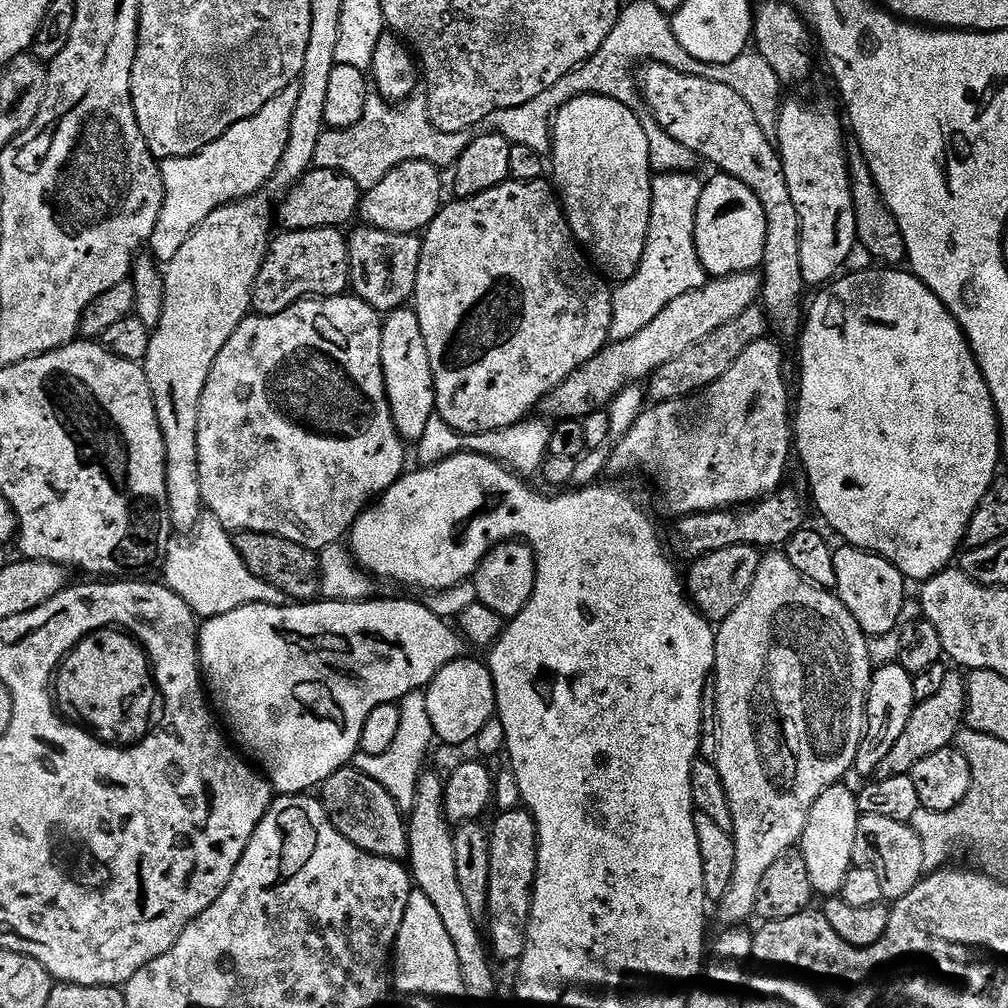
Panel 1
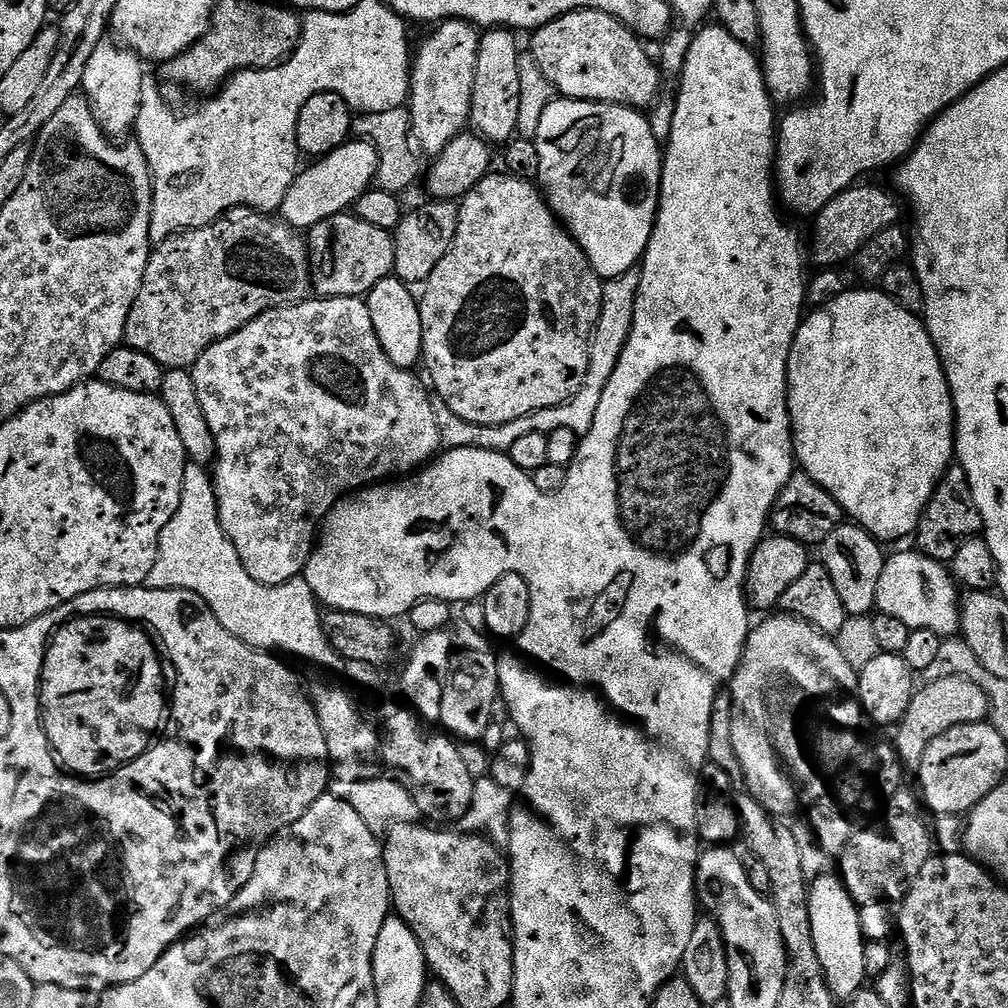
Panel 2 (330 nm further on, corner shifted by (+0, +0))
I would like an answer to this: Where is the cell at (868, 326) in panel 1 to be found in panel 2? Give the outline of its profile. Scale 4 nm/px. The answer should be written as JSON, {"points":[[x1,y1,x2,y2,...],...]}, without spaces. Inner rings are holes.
{"points":[[864,286,868,288,853,287,847,292,843,292,840,296,834,296,827,300,825,304,819,305,815,310,809,311,807,315,801,319,800,329,796,332,796,337,792,343,790,350,790,358,788,359,788,417,792,420,792,439,794,441,794,460,797,465,804,471,804,473,814,482,818,482,818,486,822,486,822,490,826,490,831,496,836,499,841,513,851,523,859,524,878,541,887,542,887,540,904,540,913,535,916,529,920,526,920,519,924,513,924,508,930,502,930,498,934,494,934,490,938,486,938,482,946,474,946,470,951,468,954,463,956,455,956,411,954,410,954,402,952,401,952,391,948,385,948,379,944,373,944,363,940,360,938,350,934,346,934,342,928,333,928,325,924,323,923,319,917,313,906,310,897,300,890,298,883,290,874,289,872,286]]}

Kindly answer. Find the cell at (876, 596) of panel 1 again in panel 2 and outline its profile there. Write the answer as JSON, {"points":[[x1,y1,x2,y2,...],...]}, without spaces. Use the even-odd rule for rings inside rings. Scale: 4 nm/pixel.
{"points":[[841,522,836,529,819,545,819,563,830,574,838,595,842,598,842,606,849,616,866,616,876,608,878,580,882,575,886,552,883,552,881,541,859,524]]}

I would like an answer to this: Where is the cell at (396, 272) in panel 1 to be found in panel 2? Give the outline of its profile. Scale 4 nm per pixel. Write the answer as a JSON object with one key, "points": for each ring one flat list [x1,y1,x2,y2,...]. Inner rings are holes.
{"points":[[441,200,439,202,427,202,421,208,416,208,413,212,405,211,400,217,400,225,394,229,392,241,394,242,394,275,396,279,403,280,409,286,423,285,424,281,434,274,434,266,446,258,450,246,454,242,454,234,458,230,458,218,460,217,459,207,451,200]]}

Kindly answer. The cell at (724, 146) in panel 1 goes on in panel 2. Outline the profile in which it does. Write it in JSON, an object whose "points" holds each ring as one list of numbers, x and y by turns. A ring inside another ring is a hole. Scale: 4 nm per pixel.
{"points":[[582,8,554,18,535,29,531,36,530,59,561,97,648,110,660,93,659,63,648,57,647,50,640,45,641,37,610,14]]}

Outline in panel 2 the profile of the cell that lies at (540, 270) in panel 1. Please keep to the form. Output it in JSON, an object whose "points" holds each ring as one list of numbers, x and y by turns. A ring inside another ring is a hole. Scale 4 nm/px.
{"points":[[511,174,503,175,484,176,482,182,478,182,478,186,474,186,474,190,470,190,459,201,460,217,458,230,454,234,454,242,446,258,442,258,438,266,434,266,434,274,430,274,430,278,422,285,424,293,419,293,418,296,422,314,422,342,424,343,422,364,423,367,428,367,428,376,433,384,431,387,435,395,441,396,446,406,450,406,450,410,458,414,458,418,482,426,498,426,506,422,514,422,514,418,526,418,526,414,534,414,538,410,557,408,559,404,566,403,574,394,578,394,578,390,582,390,582,382,586,382,586,374,590,366,592,332,596,329,602,310,602,290,604,289,604,281,592,269,576,239,552,213,552,209,548,207,548,201,544,199,543,191,533,181,523,180]]}

